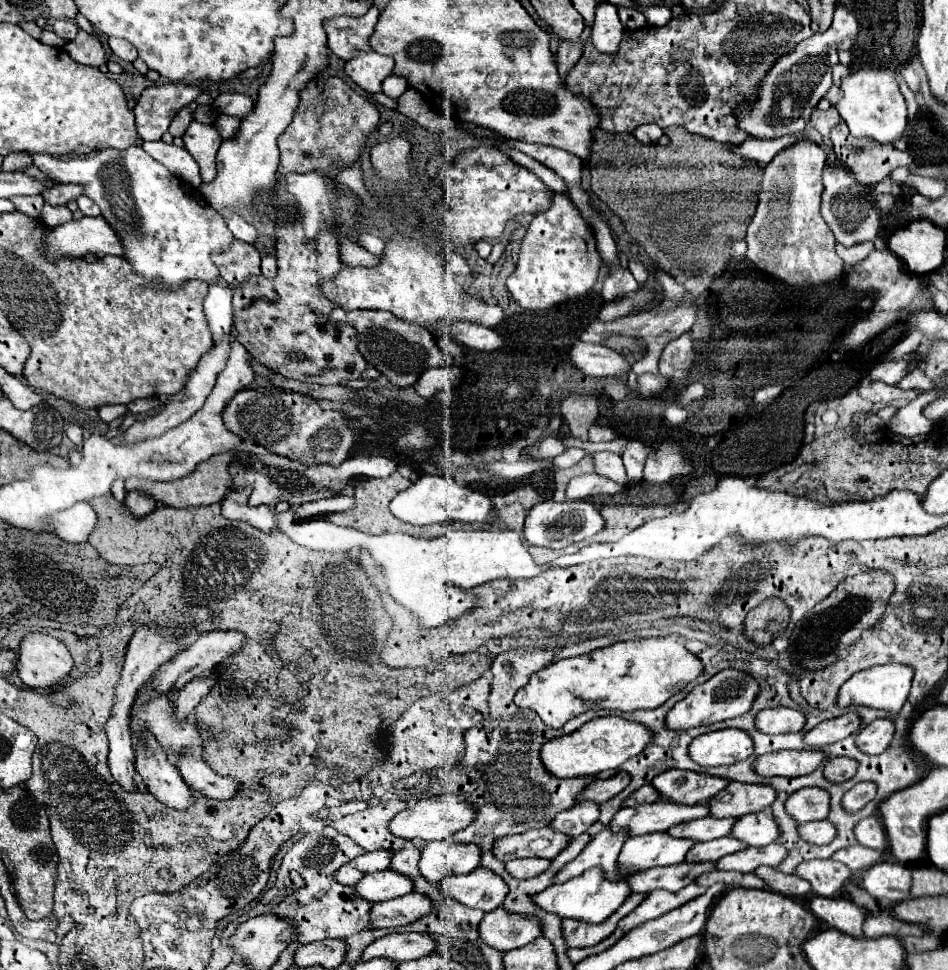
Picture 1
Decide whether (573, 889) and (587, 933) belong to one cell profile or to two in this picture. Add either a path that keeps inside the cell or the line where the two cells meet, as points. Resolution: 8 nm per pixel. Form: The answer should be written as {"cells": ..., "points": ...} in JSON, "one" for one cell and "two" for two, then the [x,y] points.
{"cells":"two","points":[[563,919],[576,919],[583,920],[585,923],[600,924],[600,922],[607,920],[608,916],[612,916],[624,904],[628,896],[634,894]]}

